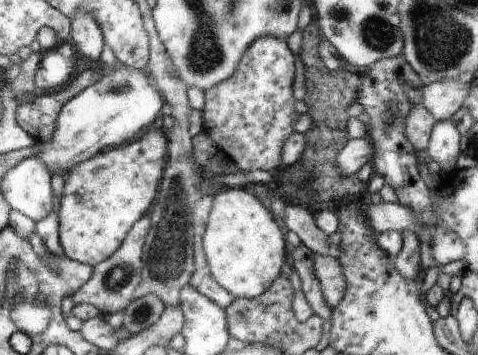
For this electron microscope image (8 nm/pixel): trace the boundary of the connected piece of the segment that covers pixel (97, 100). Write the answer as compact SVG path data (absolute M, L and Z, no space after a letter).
M118 67L61 107L53 133L42 136L33 145L36 152L33 157L43 161L51 175L61 173L66 177L74 165L89 161L109 148L133 141L139 133L147 133L151 123L157 119L161 105L165 104L161 97L149 83L147 73L130 67Z

